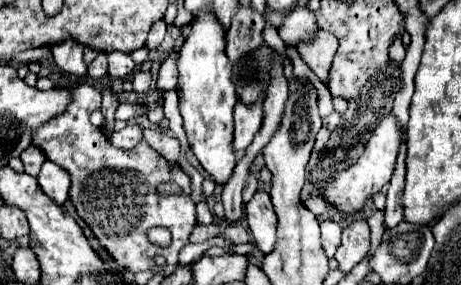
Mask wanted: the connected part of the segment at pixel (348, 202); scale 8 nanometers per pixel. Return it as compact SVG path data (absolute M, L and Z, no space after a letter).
M385 116L377 124L377 128L375 128L375 132L373 132L373 136L369 140L369 144L365 146L363 156L351 168L343 170L331 184L327 184L323 188L323 200L329 202L329 204L333 204L339 210L339 214L343 214L343 216L353 216L357 212L363 212L365 202L375 192L379 192L385 184L389 184L389 180L393 176L393 168L395 168L399 146L401 146L399 126L397 126L397 122L395 122L393 116Z

